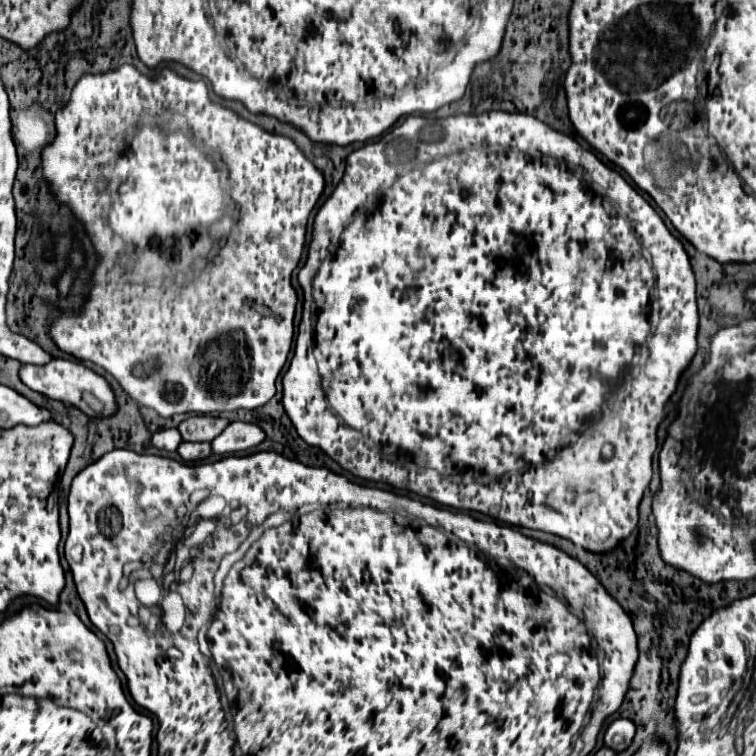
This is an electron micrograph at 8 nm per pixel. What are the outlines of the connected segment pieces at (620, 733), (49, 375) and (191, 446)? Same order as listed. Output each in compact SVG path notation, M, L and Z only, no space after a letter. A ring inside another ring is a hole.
M615 719L605 731L605 745L613 751L625 751L635 737L635 723L629 719Z
M53 359L47 365L23 365L19 373L21 373L21 381L29 389L33 389L49 399L69 403L89 417L101 417L101 415L109 417L109 415L117 413L115 393L113 393L111 385L107 383L107 379L103 375L97 375L95 371L85 367L83 363L67 361L67 359Z
M181 443L177 453L185 459L185 461L199 461L199 459L207 459L211 455L211 443Z

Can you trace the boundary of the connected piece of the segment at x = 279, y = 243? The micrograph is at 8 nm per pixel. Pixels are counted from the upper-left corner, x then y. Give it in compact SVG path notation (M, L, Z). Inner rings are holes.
M121 65L117 71L107 71L103 75L83 75L71 93L65 111L57 113L55 123L57 123L57 137L43 151L43 175L51 183L51 189L55 191L57 199L71 207L98 254L93 289L89 293L89 301L83 313L69 315L57 311L55 307L49 307L49 315L53 319L51 337L55 345L65 353L75 355L81 361L91 361L103 367L105 371L109 371L129 393L129 397L139 401L143 407L153 407L161 417L171 417L175 413L205 415L205 413L235 411L235 409L255 409L265 405L275 395L275 381L291 351L293 315L297 305L297 295L295 289L291 287L291 273L297 267L303 253L309 213L325 187L323 173L301 153L301 149L289 137L271 135L261 127L253 125L251 121L241 119L233 111L211 103L207 97L207 89L203 89L203 83L187 81L169 69L163 69L157 79L147 79L137 69L133 69L133 65ZM163 111L181 113L187 119L191 135L181 131L163 133L155 123L143 123L143 121L151 121L153 117L159 117ZM131 127L135 127L137 131L135 137L129 135ZM107 165L109 165L107 169L109 175L105 177L103 169ZM205 353L211 353L211 361L205 361L203 357Z

